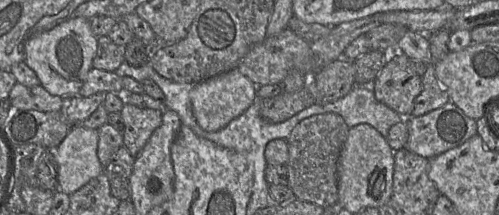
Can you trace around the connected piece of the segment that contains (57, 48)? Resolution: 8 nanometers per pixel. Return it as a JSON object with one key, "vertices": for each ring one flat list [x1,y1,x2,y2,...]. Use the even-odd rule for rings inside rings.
{"vertices":[[72,17,53,28,31,35,24,43,24,62,36,73,41,85,51,94,66,98,79,91,92,69,98,38,92,32,90,20]]}

